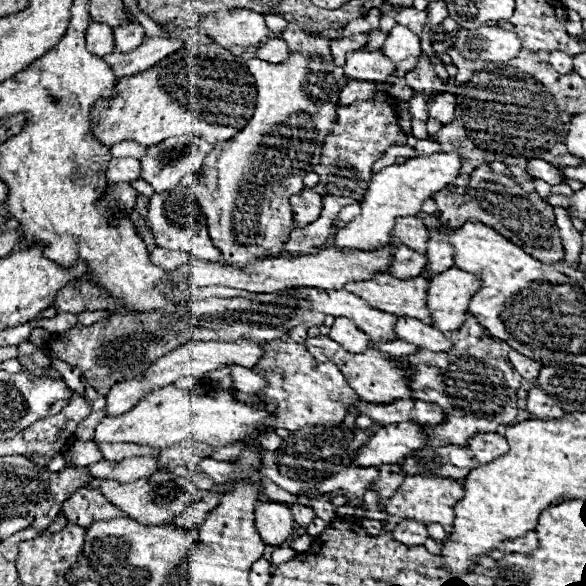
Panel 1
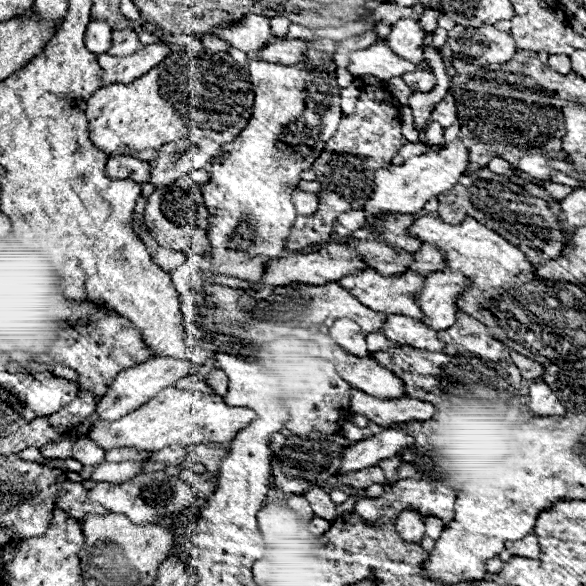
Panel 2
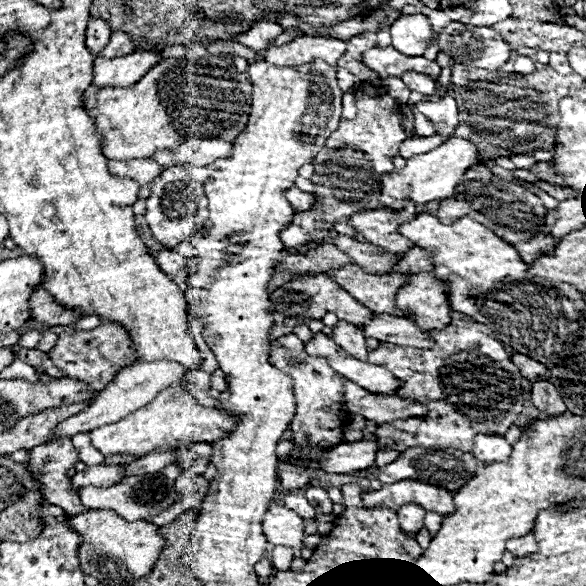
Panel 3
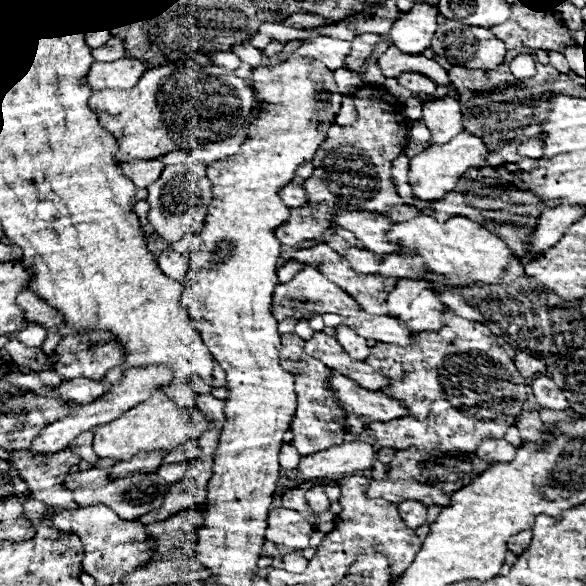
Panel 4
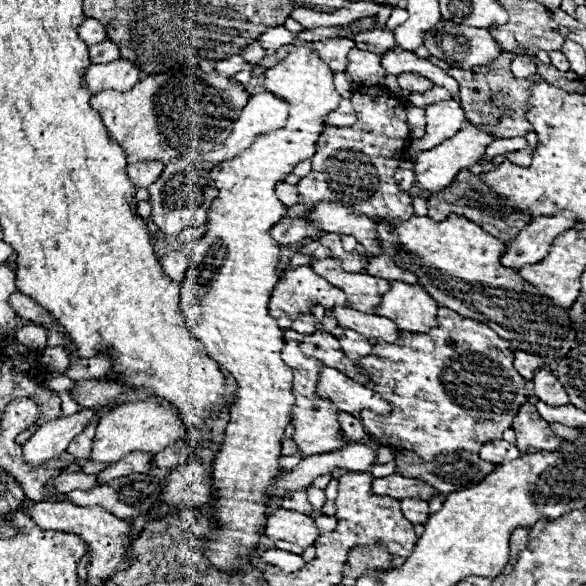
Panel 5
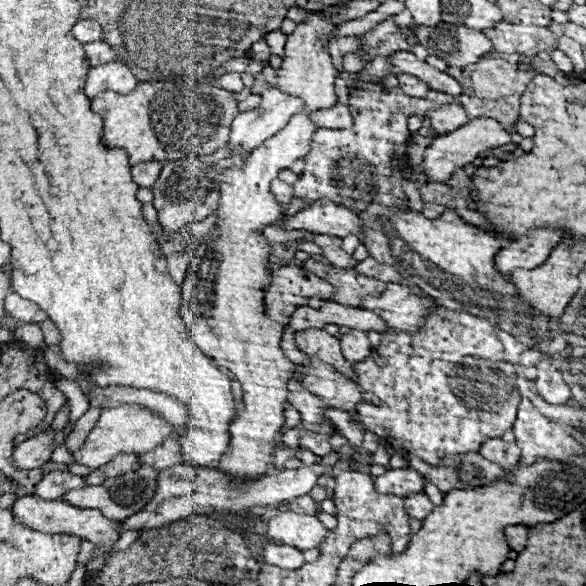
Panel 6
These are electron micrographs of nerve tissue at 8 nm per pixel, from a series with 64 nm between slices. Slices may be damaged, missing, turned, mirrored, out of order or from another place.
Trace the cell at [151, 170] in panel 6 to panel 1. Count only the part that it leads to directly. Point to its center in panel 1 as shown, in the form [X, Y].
[123, 169]

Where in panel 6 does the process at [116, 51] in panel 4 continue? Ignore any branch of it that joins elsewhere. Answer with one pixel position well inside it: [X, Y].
[99, 53]

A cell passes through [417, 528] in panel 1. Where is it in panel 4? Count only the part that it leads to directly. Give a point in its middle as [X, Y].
[414, 514]

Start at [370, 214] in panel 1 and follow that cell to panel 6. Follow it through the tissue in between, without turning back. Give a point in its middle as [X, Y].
[449, 152]

